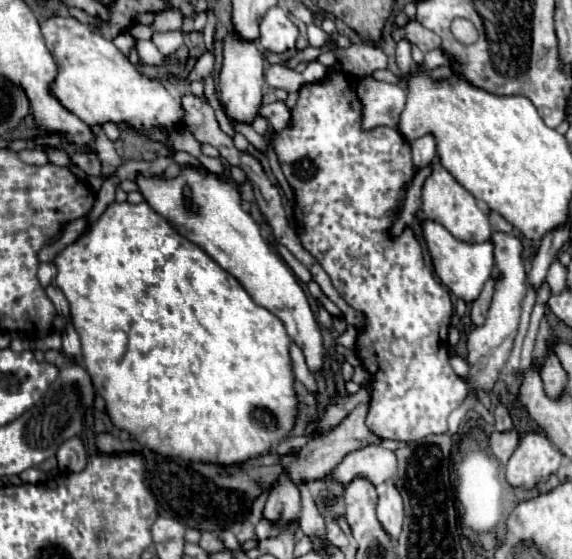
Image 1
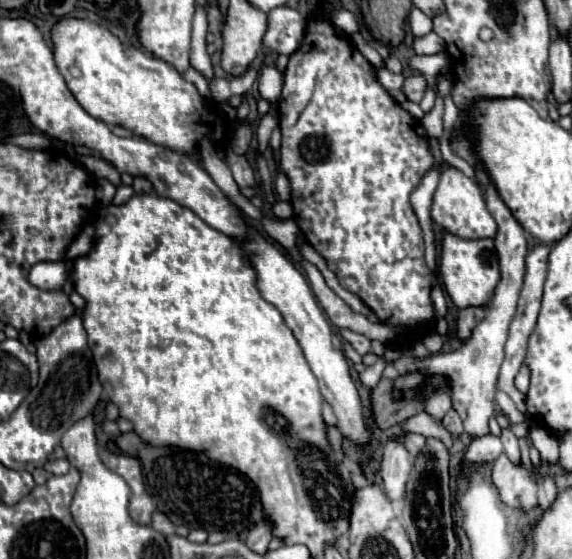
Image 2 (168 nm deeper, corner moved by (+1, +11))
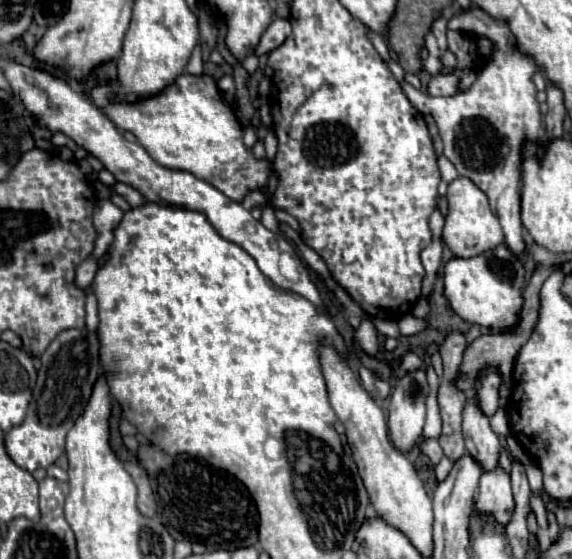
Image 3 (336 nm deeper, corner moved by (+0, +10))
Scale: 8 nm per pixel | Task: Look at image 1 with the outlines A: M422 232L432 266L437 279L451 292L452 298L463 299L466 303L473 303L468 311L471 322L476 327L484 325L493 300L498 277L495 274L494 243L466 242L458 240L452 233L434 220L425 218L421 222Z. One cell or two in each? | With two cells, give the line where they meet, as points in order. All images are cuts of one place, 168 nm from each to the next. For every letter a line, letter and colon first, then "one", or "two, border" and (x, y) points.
A: two, border (494, 274), (483, 284), (473, 302)

